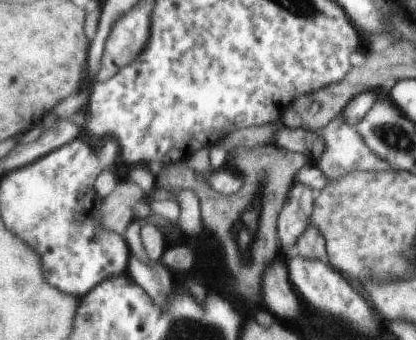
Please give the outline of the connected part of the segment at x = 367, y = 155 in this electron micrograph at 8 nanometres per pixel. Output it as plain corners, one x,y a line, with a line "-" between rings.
342,114
315,133
327,140
326,150
315,164
329,181
355,171
397,169
373,153
356,127
343,120

